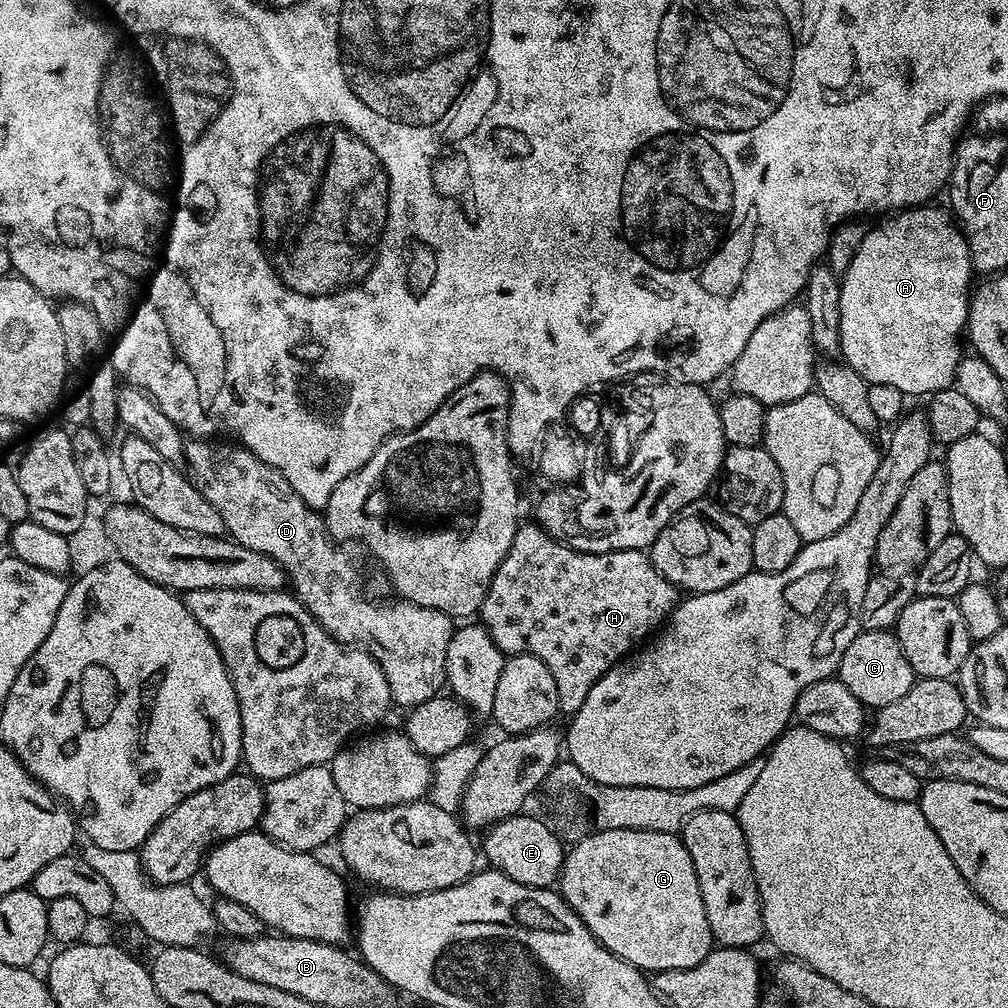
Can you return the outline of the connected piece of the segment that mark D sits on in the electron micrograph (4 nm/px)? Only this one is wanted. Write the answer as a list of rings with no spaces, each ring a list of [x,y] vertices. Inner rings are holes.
[[[208,438],[189,439],[184,445],[184,458],[192,483],[204,495],[206,502],[210,502],[222,514],[225,529],[231,539],[250,550],[258,550],[277,560],[290,577],[290,584],[296,587],[296,599],[337,640],[348,646],[360,646],[365,643],[363,640],[369,640],[373,644],[371,647],[378,653],[380,665],[390,682],[393,701],[397,705],[401,704],[404,710],[411,710],[416,705],[441,695],[446,684],[446,646],[450,646],[450,638],[454,631],[453,617],[437,608],[418,606],[399,598],[393,599],[392,605],[375,604],[374,601],[367,600],[359,592],[359,570],[352,565],[351,558],[340,549],[343,547],[329,536],[323,515],[306,502],[302,502],[302,498],[298,498],[294,486],[286,482],[286,478],[277,468],[262,462],[243,446],[237,446],[235,443],[216,443],[220,442],[213,442]]]

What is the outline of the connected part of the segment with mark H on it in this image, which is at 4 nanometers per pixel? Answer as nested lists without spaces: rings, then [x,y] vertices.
[[[531,522],[525,528],[524,525],[517,527],[514,534],[514,542],[510,546],[506,558],[502,558],[502,562],[490,582],[488,593],[478,613],[478,620],[490,634],[490,638],[494,638],[494,642],[501,652],[505,654],[519,654],[526,649],[531,656],[542,658],[542,662],[546,662],[550,674],[554,674],[554,686],[558,690],[559,711],[561,713],[575,714],[582,706],[582,702],[586,702],[586,694],[590,694],[594,682],[601,680],[615,664],[625,659],[633,649],[643,645],[672,615],[672,610],[677,603],[678,589],[666,578],[662,578],[662,574],[656,572],[656,568],[652,565],[647,551],[622,549],[617,552],[578,552],[568,547],[566,543],[553,539],[544,528]]]

